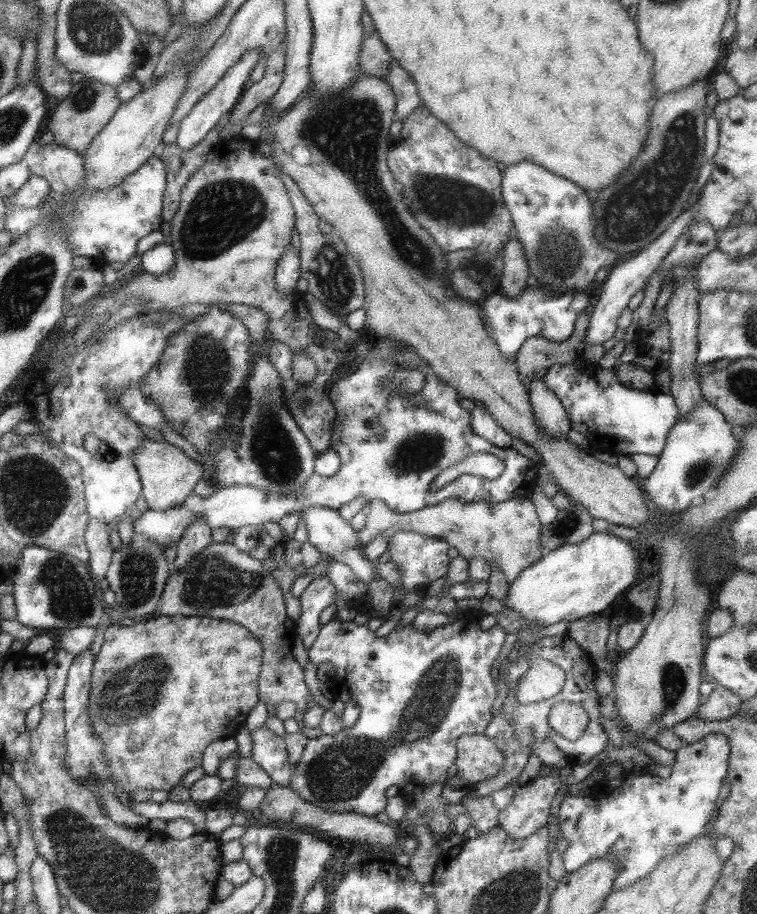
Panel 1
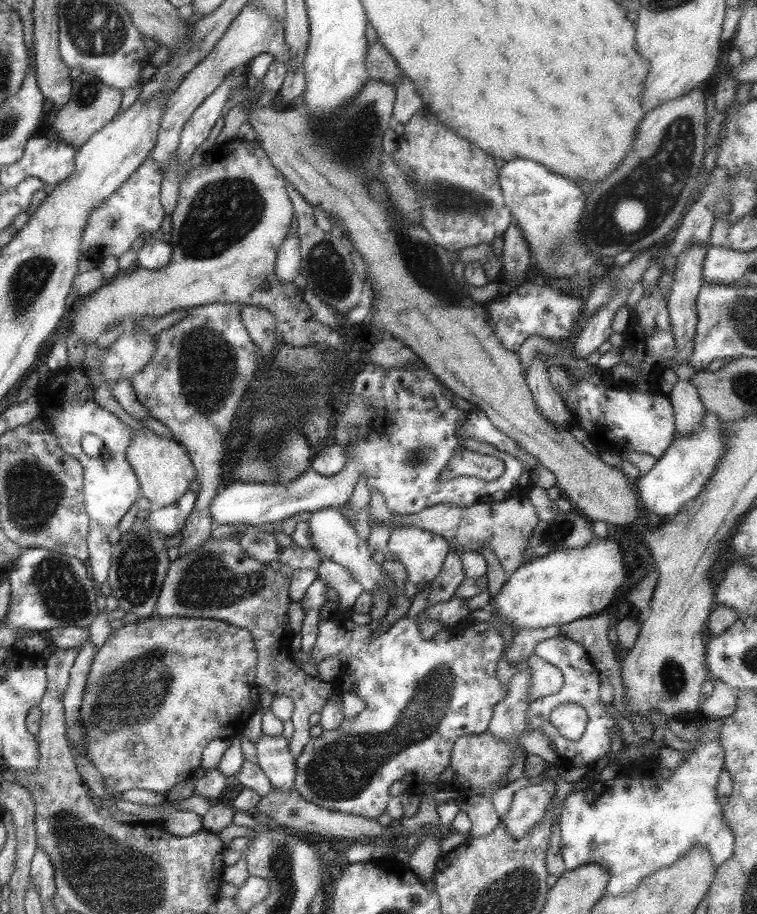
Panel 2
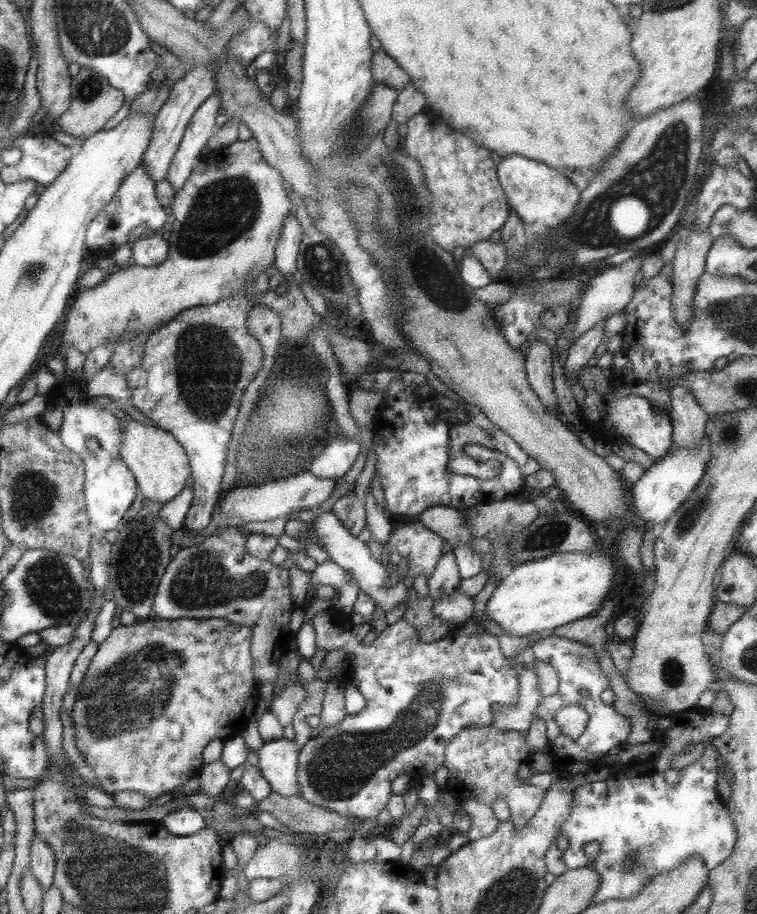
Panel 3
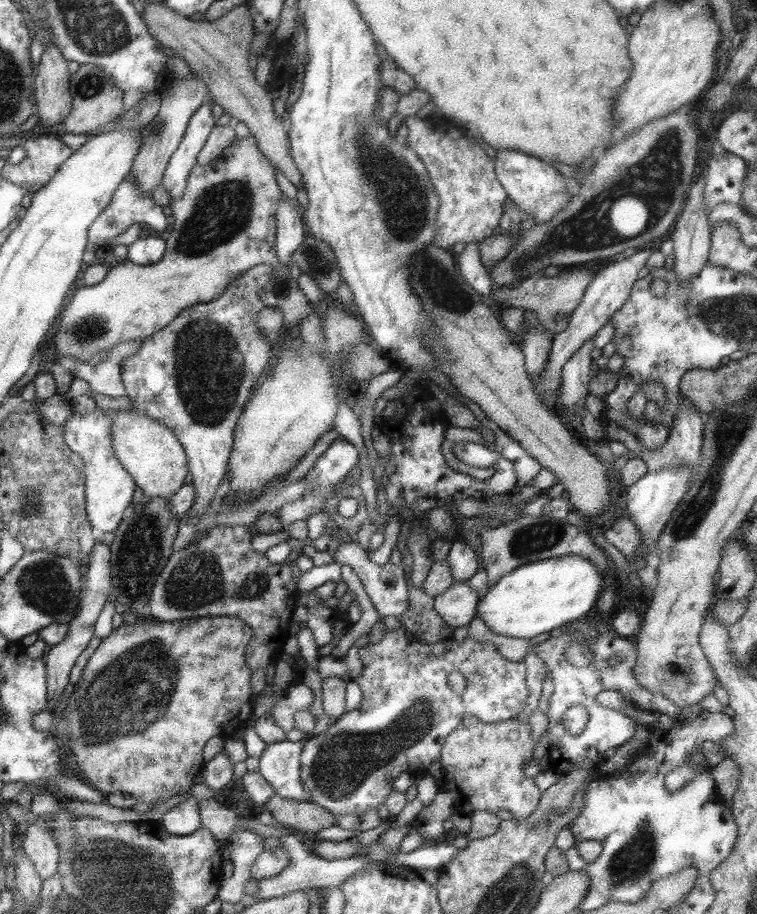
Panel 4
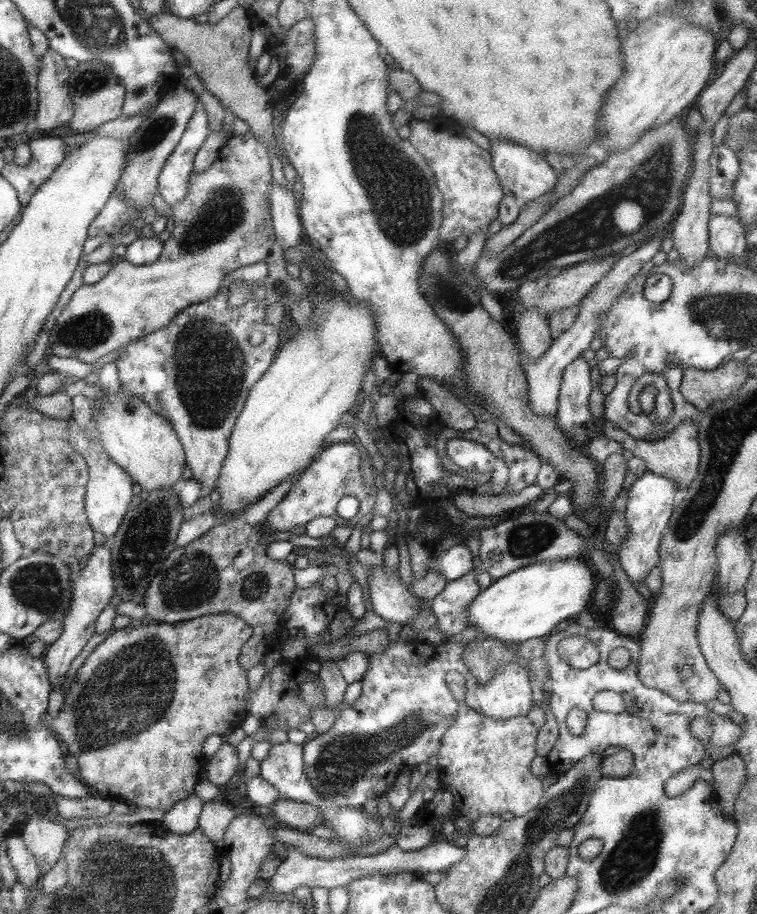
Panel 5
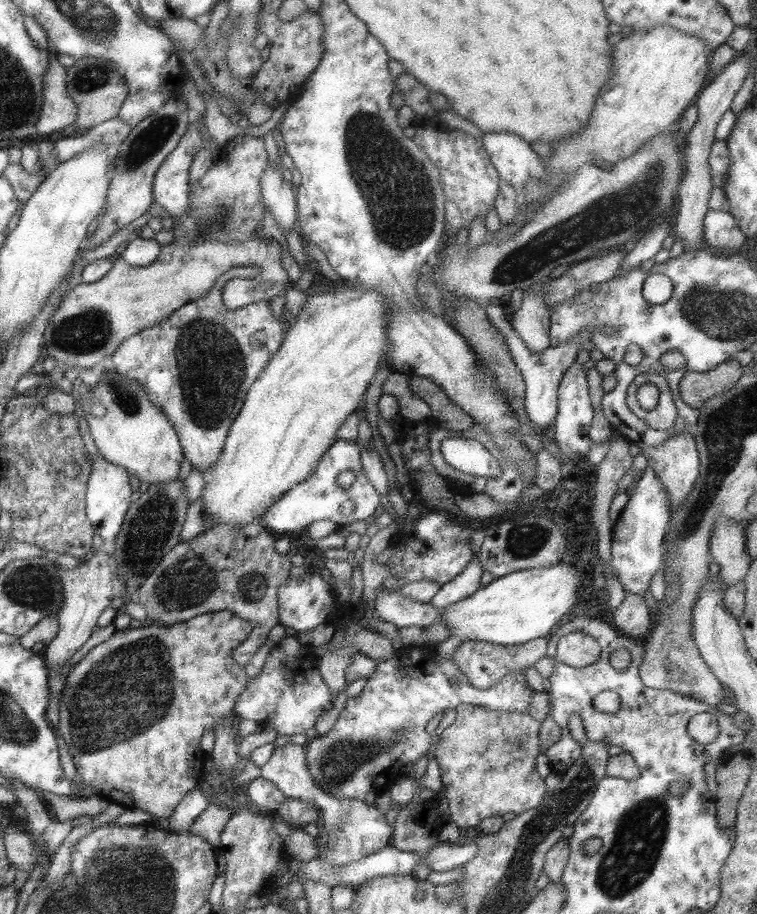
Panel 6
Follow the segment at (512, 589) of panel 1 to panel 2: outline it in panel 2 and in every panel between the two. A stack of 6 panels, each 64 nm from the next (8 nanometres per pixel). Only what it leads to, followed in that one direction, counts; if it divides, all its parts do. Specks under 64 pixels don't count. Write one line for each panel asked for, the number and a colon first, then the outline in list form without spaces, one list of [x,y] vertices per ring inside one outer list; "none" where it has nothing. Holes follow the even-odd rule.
2: [[[593,538],[583,548],[563,548],[553,550],[545,556],[539,556],[523,564],[515,574],[507,576],[501,592],[491,598],[493,608],[517,630],[543,630],[549,626],[563,626],[575,620],[597,616],[609,600],[615,596],[615,590],[627,580],[625,550],[615,544],[615,540]]]

